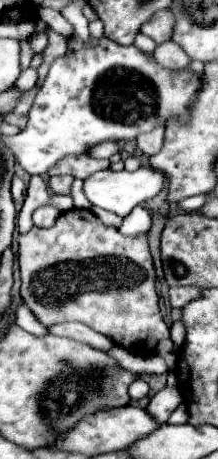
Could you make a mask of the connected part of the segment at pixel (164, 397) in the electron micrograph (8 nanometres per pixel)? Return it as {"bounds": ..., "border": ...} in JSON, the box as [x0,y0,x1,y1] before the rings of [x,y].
{"bounds":[147,387,183,423],"border":[[[163,387],[161,391],[157,391],[149,405],[147,405],[147,411],[159,421],[159,423],[167,423],[169,415],[183,403],[181,399],[181,393],[177,387]]]}

